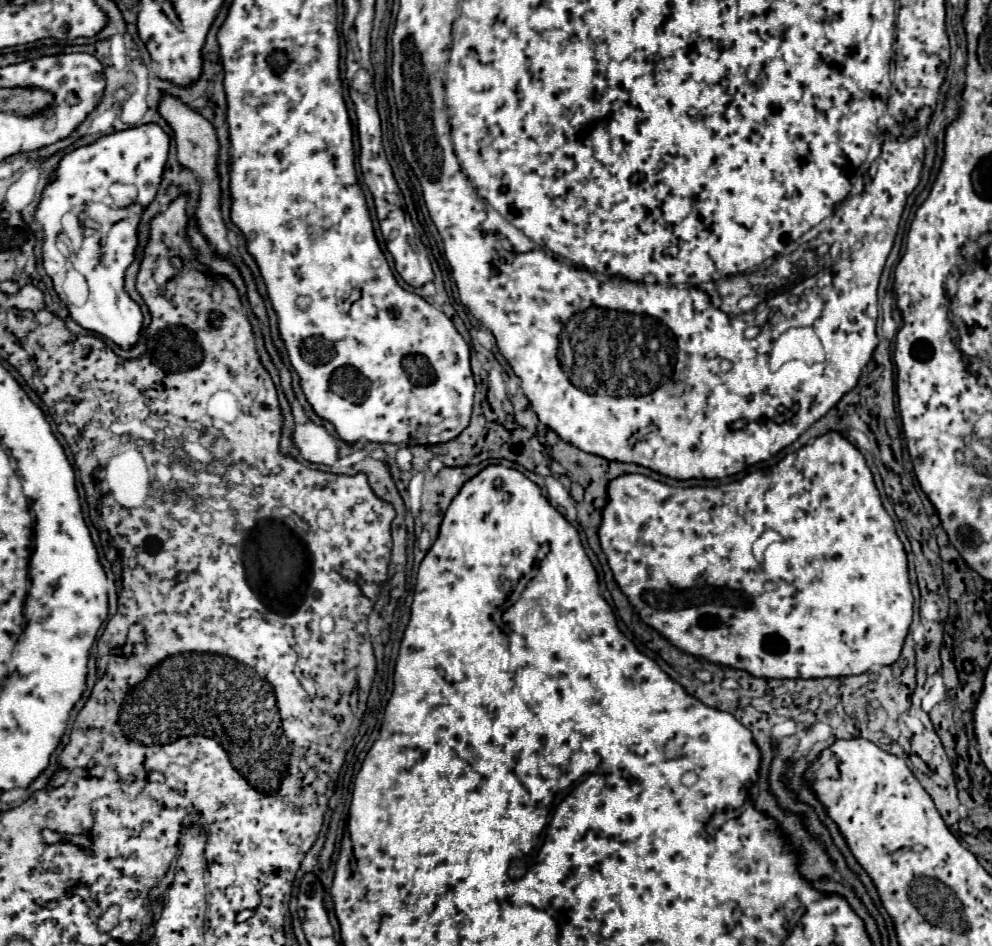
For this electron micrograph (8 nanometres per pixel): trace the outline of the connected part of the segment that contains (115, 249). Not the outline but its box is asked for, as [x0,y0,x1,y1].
[66,212,142,348]

